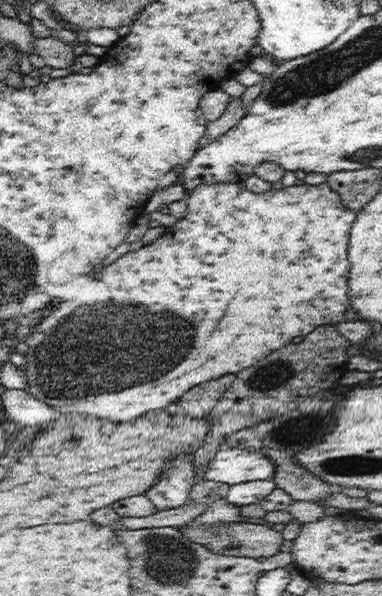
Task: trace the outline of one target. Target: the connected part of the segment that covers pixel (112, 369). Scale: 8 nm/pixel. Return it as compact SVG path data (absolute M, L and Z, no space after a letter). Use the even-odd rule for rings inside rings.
M323 182L319 185L292 185L292 187L282 187L282 189L278 189L278 191L266 191L266 193L252 193L252 191L248 191L244 185L240 185L240 183L211 183L199 185L196 189L193 189L187 196L187 211L188 215L184 217L184 219L180 219L180 221L176 221L174 225L166 229L164 236L159 237L156 241L148 244L144 244L140 249L136 251L129 251L118 258L118 261L114 261L114 265L105 265L100 271L100 279L98 281L92 281L92 283L96 283L96 285L92 285L92 299L90 299L90 303L86 305L86 303L80 303L80 301L64 301L64 303L60 303L50 315L41 319L40 324L37 326L35 331L28 334L25 342L28 344L28 351L26 351L25 358L25 371L26 375L28 375L28 389L26 390L30 396L36 398L36 400L42 401L50 408L57 410L61 414L72 414L73 412L78 414L90 414L96 416L100 419L111 420L112 422L119 421L128 421L132 419L136 419L145 415L146 412L150 412L151 410L156 409L165 409L168 408L171 404L174 404L178 401L178 399L182 398L192 387L196 385L223 377L226 373L236 373L238 371L242 371L242 369L246 369L246 367L250 367L252 363L256 363L256 361L260 361L260 359L264 359L264 357L268 357L272 351L276 351L276 349L280 349L280 347L284 347L284 345L288 345L288 343L292 343L292 339L294 337L304 337L307 333L314 331L315 327L319 325L334 325L334 323L338 323L338 321L344 321L344 311L348 309L348 269L350 269L350 265L348 265L348 259L346 259L346 247L348 247L348 237L350 237L350 229L357 218L357 213L354 210L351 210L349 207L344 207L343 201L341 197L336 193L330 186L328 182ZM108 303L114 303L114 311L106 311L106 307L108 307Z

